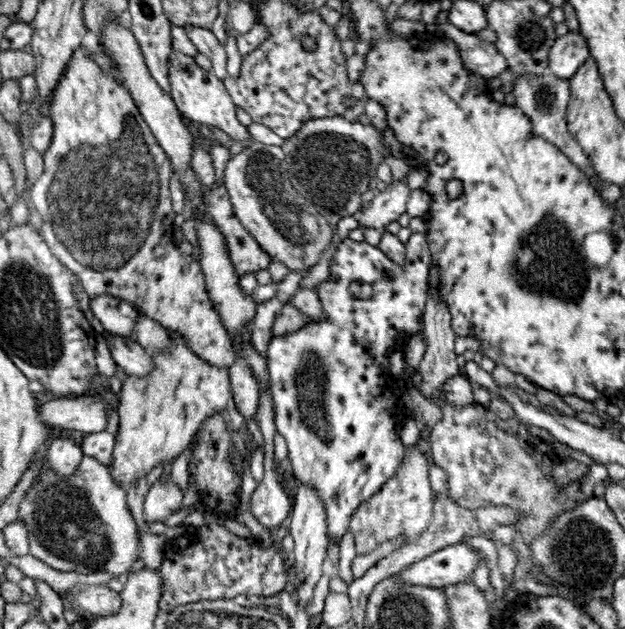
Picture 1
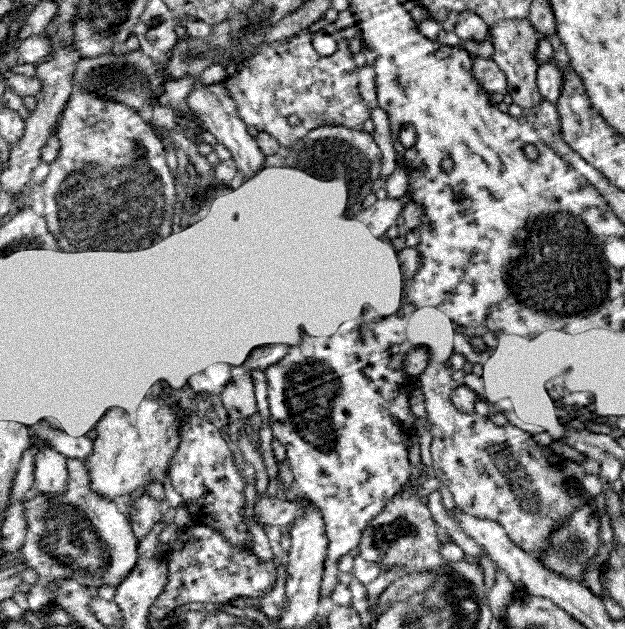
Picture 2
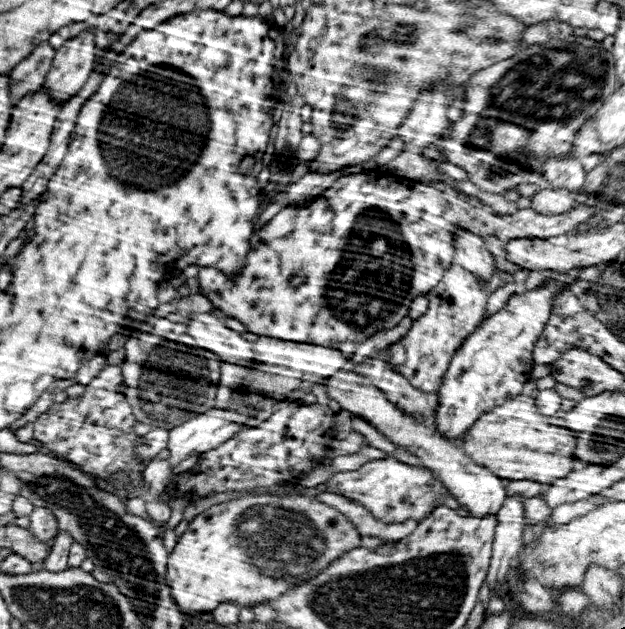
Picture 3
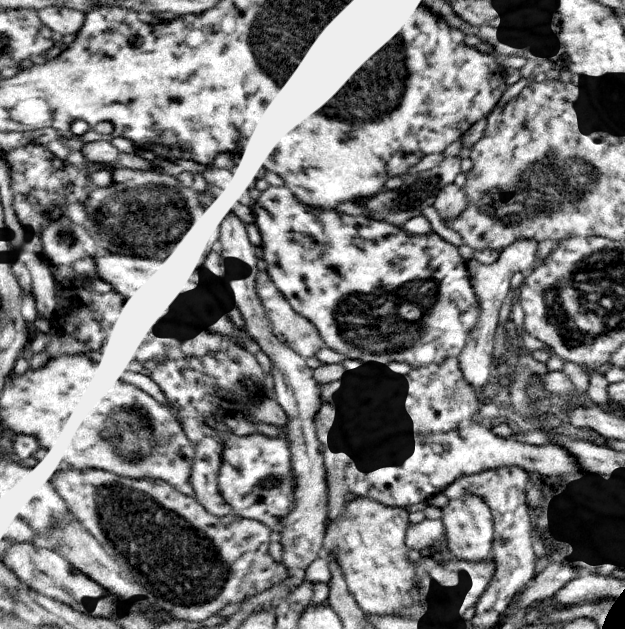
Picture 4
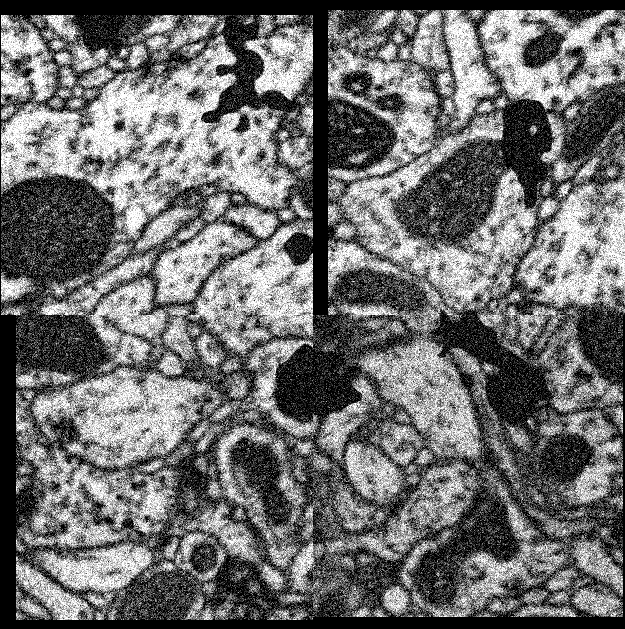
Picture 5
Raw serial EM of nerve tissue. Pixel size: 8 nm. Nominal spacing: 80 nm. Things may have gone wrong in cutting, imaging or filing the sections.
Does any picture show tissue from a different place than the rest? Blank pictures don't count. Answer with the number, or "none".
none

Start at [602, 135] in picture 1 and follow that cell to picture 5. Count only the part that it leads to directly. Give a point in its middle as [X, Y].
[178, 275]

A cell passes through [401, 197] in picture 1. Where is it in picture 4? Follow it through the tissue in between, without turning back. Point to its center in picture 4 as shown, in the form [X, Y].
[304, 532]

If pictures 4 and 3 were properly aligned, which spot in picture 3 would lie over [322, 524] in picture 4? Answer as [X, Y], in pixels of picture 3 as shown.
[479, 463]

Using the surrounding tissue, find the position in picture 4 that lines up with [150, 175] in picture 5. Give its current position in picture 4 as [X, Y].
[200, 54]

